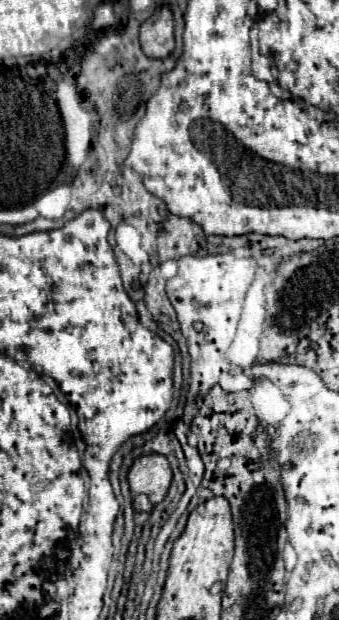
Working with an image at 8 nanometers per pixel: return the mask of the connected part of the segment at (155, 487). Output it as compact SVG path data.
M160 454L140 456L138 460L134 460L128 472L128 482L130 482L132 494L142 492L150 498L152 506L156 506L168 494L168 488L172 482L172 468L168 460Z

